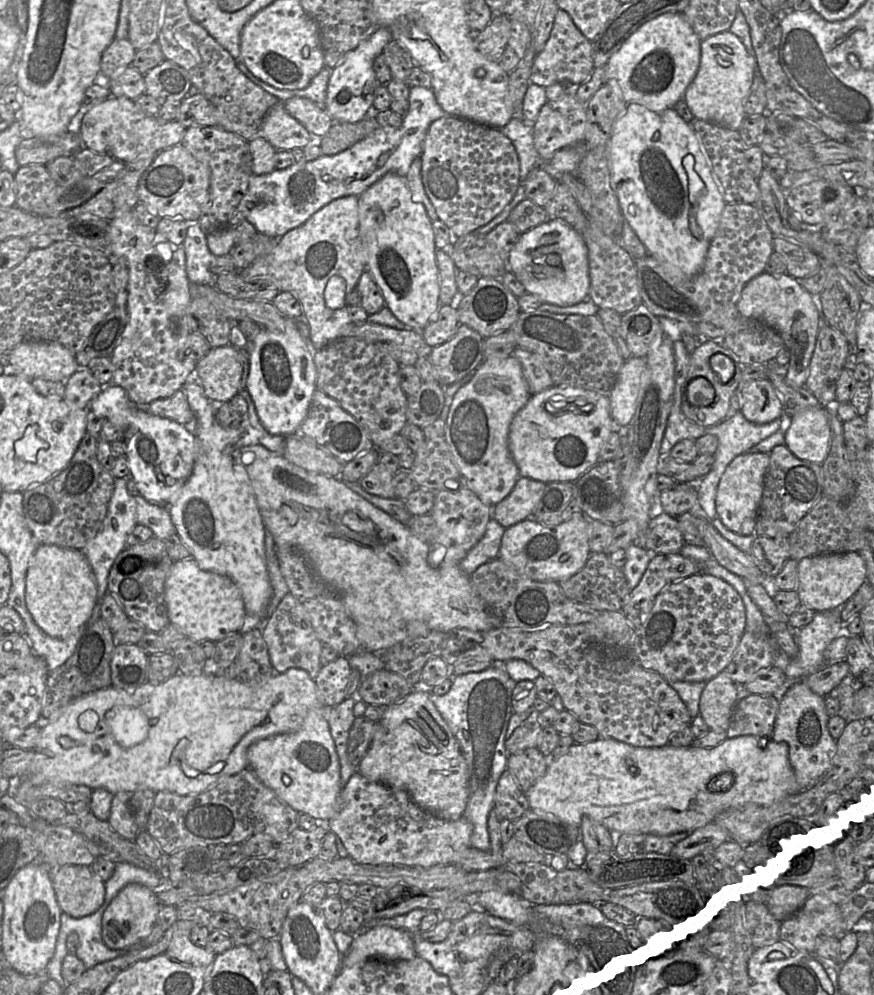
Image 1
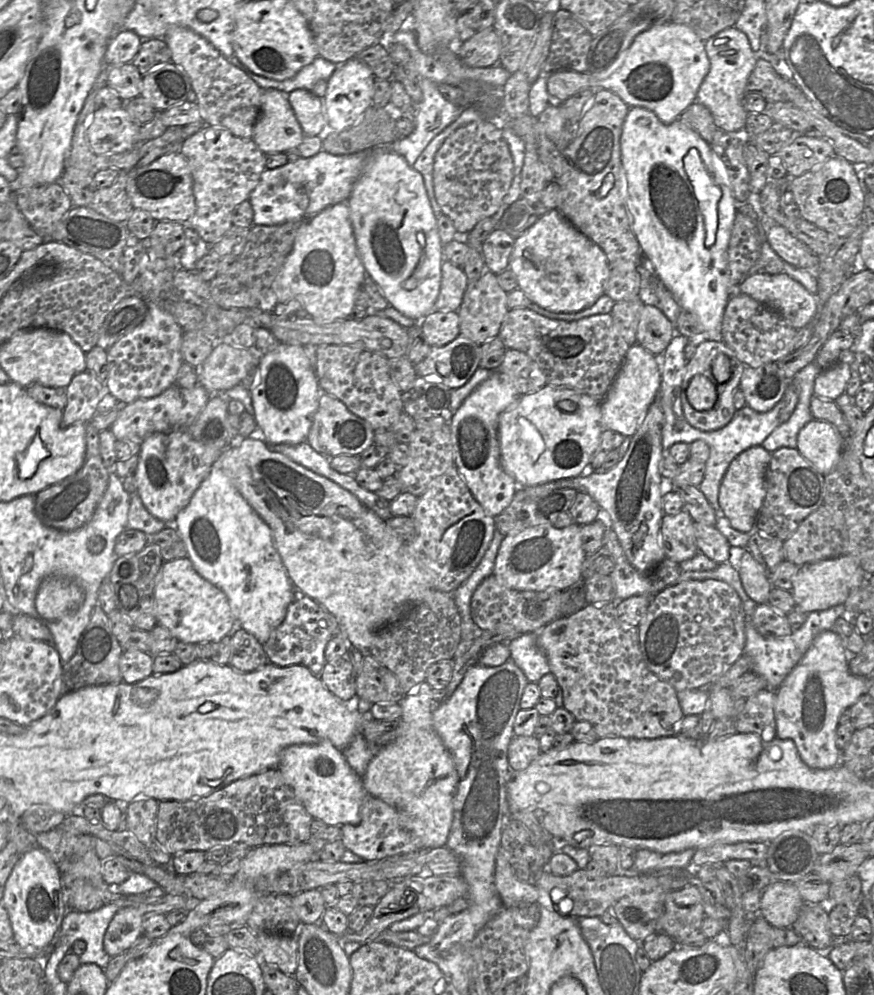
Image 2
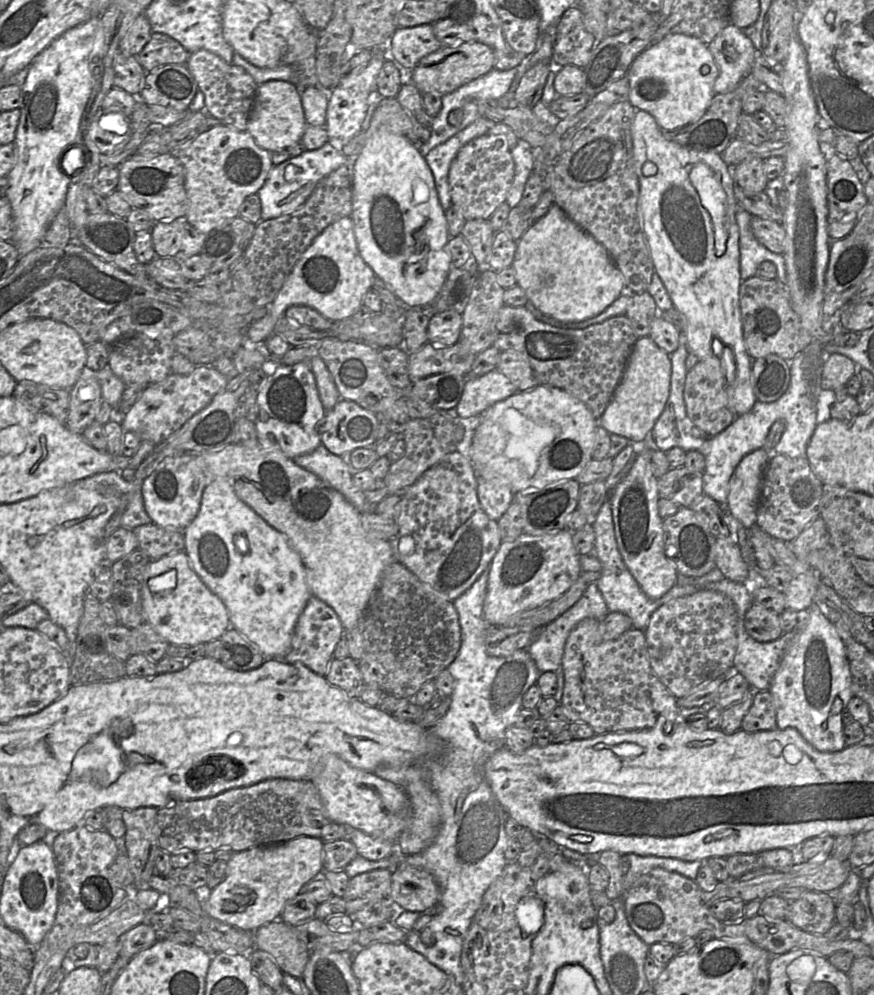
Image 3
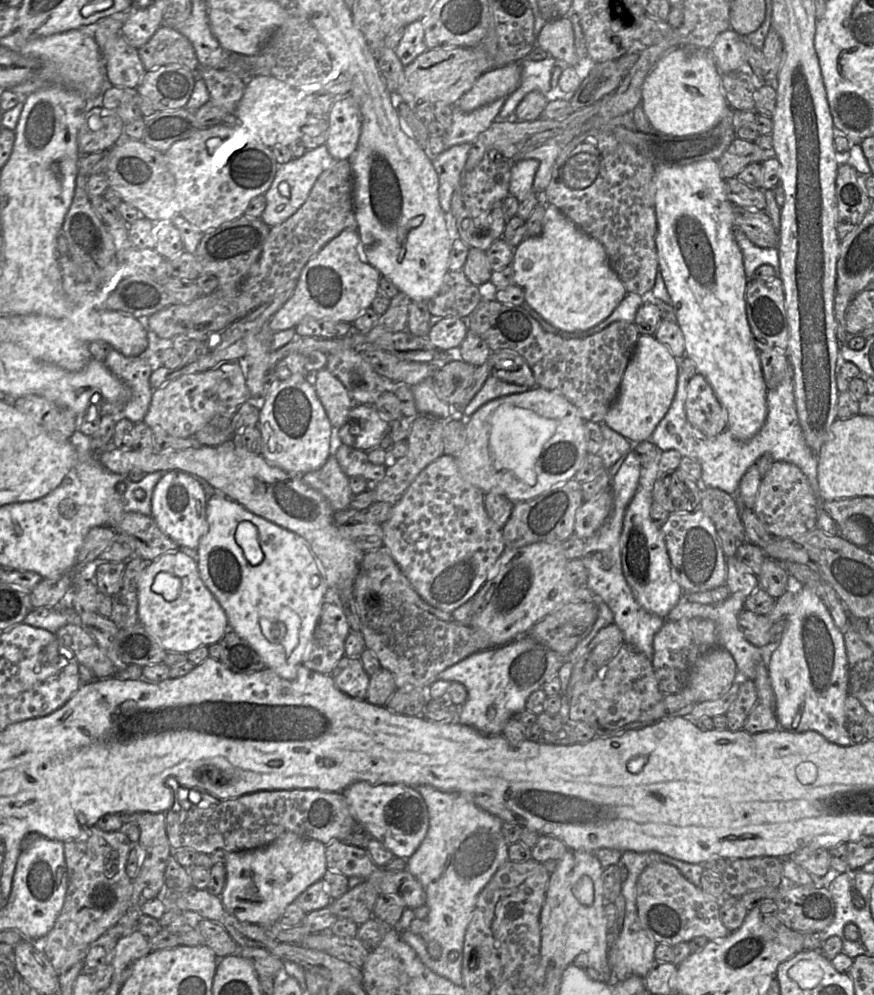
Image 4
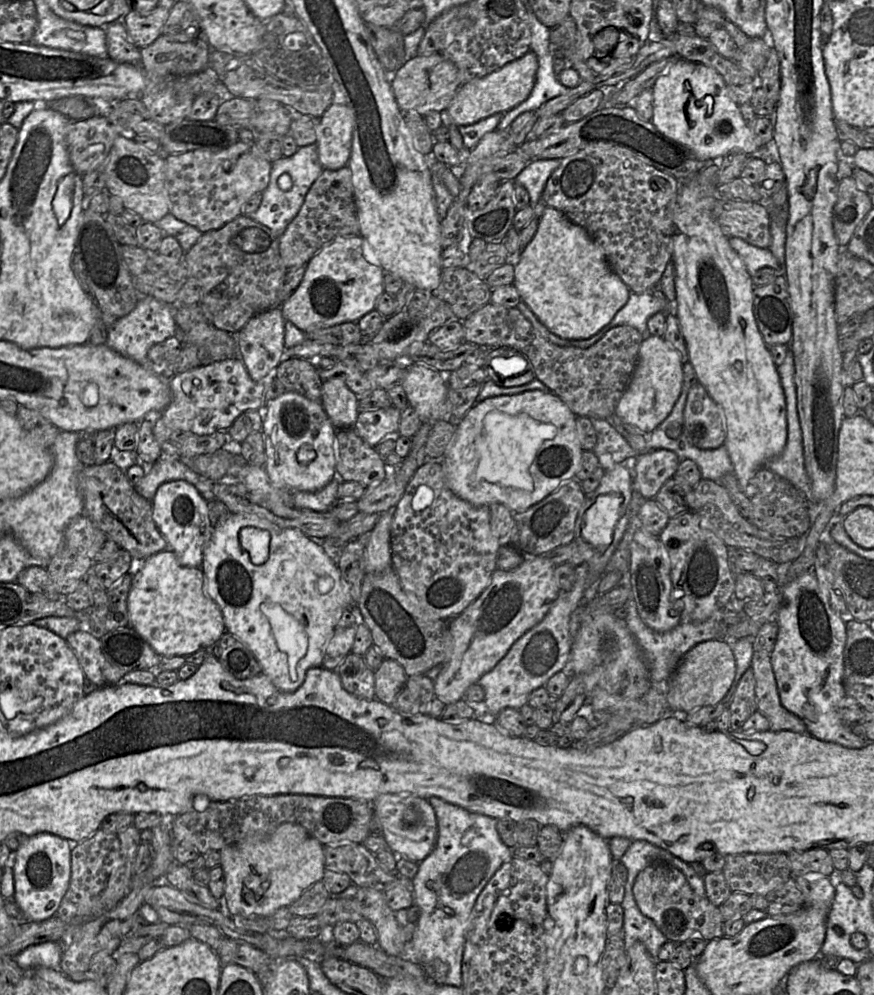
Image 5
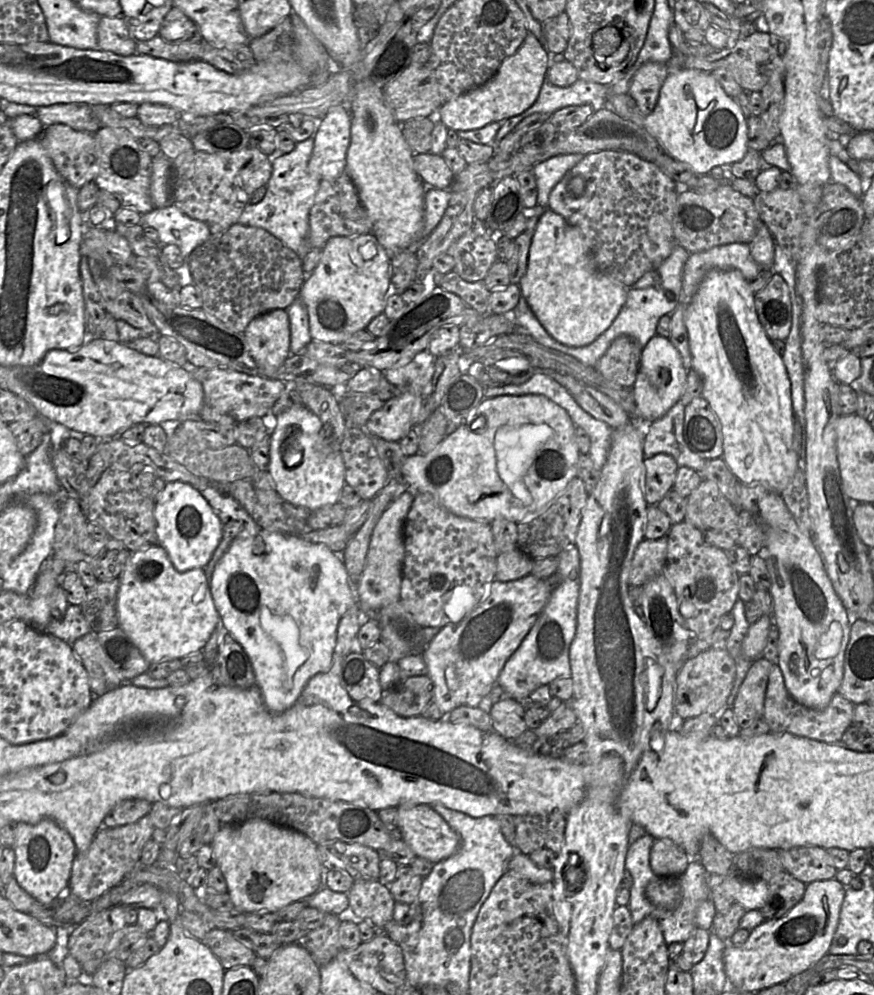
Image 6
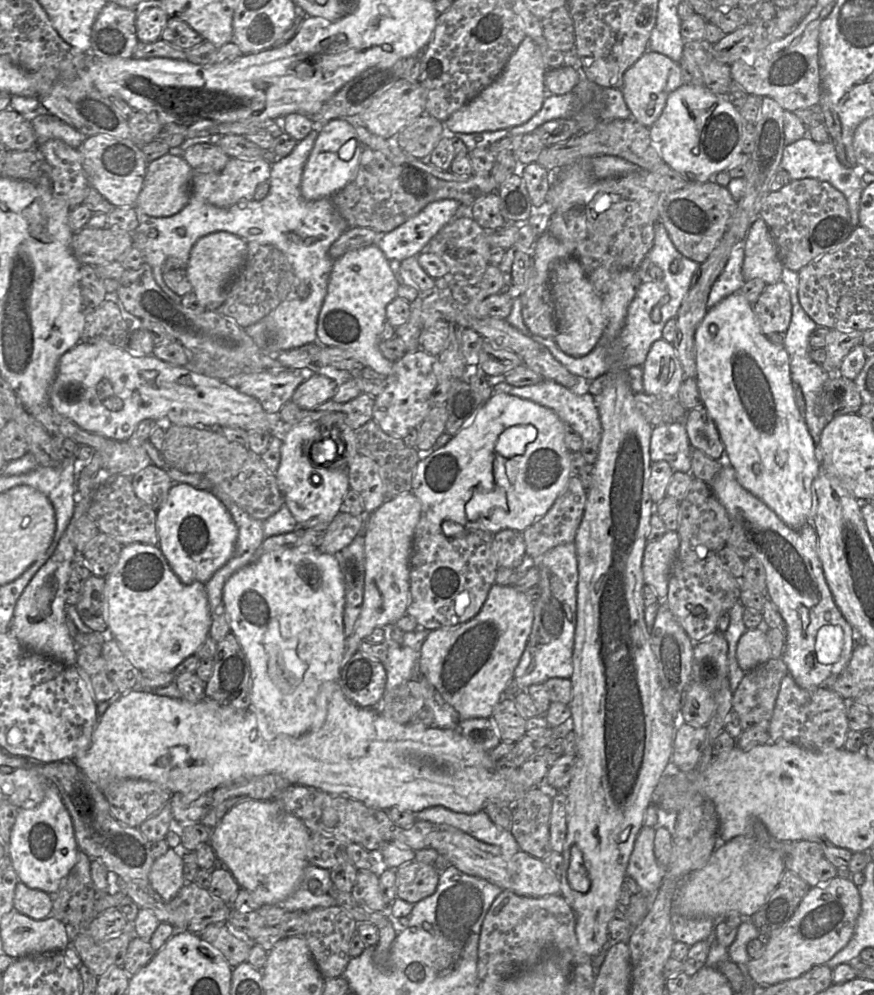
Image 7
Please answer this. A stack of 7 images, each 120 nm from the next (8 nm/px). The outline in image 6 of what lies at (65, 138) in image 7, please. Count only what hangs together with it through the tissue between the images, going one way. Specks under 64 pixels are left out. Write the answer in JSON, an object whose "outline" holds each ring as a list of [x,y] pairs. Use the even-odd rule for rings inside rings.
{"outline":[[[62,103],[37,108],[36,114],[43,128],[64,124],[74,130],[95,133],[101,127],[94,117],[91,105],[85,103]]]}

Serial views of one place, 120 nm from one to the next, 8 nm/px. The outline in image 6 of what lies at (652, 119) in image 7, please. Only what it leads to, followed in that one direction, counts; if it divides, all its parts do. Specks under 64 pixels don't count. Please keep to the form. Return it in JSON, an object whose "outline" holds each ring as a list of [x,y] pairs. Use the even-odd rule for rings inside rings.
{"outline":[[[646,62],[635,73],[628,93],[634,98],[644,117],[655,109],[668,74],[668,64],[660,62]]]}

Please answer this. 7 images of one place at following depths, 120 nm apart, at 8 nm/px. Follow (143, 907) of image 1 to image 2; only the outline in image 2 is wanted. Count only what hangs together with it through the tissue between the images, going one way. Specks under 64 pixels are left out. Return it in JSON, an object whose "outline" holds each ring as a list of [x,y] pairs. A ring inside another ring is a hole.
{"outline":[[[124,907],[116,912],[104,934],[103,947],[112,958],[127,951],[142,935],[143,914]]]}

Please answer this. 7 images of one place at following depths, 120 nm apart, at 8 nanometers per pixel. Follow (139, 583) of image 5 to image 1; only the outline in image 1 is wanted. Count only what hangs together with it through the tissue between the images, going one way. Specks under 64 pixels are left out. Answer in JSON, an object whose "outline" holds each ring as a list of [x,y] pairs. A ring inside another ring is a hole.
{"outline":[[[193,558],[173,563],[165,581],[165,600],[170,623],[195,642],[218,642],[246,629],[247,612],[236,583],[225,575],[203,570]]]}

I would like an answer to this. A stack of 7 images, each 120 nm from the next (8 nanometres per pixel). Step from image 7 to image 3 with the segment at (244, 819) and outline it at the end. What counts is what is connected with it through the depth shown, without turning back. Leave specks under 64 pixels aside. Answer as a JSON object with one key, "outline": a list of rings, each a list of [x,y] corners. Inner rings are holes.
{"outline":[[[299,836],[287,842],[235,852],[227,862],[225,880],[212,890],[207,885],[197,888],[197,897],[212,918],[244,931],[255,931],[280,919],[285,904],[311,880],[323,876],[323,845],[320,838]]]}

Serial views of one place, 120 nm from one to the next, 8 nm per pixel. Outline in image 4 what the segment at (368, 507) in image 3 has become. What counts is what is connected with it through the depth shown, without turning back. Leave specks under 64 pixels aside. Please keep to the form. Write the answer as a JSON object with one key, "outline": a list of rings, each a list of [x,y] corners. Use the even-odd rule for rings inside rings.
{"outline":[[[330,454],[320,469],[301,477],[304,483],[325,496],[334,511],[349,508],[354,494],[350,488],[349,477],[341,469],[334,454]]]}

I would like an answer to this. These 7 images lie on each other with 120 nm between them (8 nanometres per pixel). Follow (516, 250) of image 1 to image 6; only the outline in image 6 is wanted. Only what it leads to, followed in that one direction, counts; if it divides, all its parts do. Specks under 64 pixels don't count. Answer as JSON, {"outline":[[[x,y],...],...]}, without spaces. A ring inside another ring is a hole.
{"outline":[[[546,208],[546,210],[540,215],[538,219],[535,227],[535,232],[532,237],[531,246],[529,248],[527,270],[518,285],[521,291],[521,296],[526,299],[530,309],[532,310],[538,321],[545,328],[545,330],[556,341],[570,347],[582,347],[589,345],[594,340],[596,340],[605,330],[607,330],[625,304],[628,290],[618,281],[599,271],[594,261],[591,242],[582,232],[582,230],[576,226],[569,224],[560,214],[554,212],[550,208]]]}

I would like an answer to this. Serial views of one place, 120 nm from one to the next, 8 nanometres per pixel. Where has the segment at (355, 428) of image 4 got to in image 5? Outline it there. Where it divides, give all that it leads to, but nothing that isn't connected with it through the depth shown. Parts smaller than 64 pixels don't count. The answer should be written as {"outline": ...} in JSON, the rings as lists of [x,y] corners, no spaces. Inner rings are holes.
{"outline":[[[394,407],[362,411],[352,429],[370,446],[375,447],[387,437],[397,437],[401,411]]]}

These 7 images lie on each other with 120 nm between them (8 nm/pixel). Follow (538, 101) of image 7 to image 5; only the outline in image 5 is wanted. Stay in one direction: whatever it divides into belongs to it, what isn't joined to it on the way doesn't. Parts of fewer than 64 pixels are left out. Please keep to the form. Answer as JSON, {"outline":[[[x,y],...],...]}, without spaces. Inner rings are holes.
{"outline":[[[528,51],[522,57],[482,78],[474,78],[462,84],[446,109],[447,117],[456,126],[470,125],[496,113],[505,113],[516,107],[530,95],[538,69],[537,56]]]}

